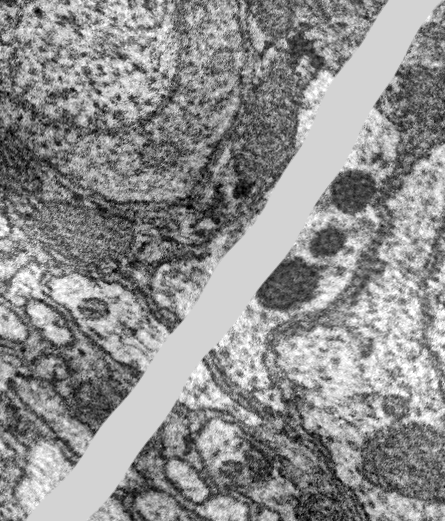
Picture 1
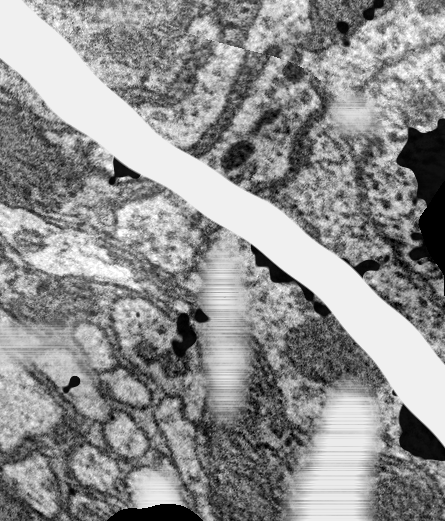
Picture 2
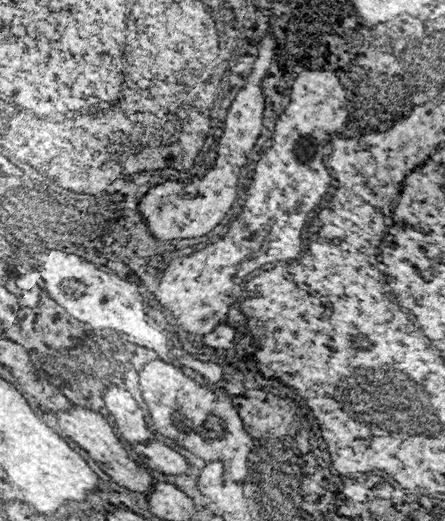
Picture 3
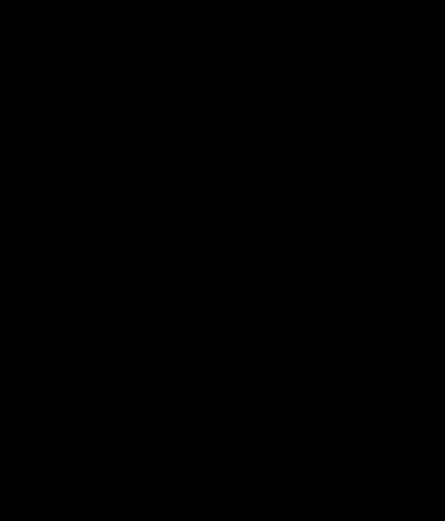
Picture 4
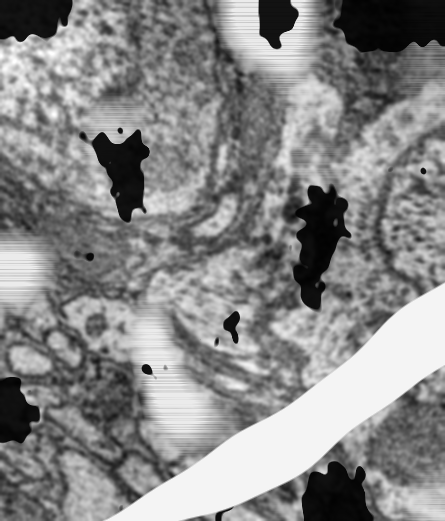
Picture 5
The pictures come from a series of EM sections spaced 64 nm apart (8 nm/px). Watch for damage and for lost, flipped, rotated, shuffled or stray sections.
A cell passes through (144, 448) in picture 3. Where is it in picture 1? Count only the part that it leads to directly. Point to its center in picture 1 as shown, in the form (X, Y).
(230, 516)

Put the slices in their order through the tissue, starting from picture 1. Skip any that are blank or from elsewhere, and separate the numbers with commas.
1, 5, 2, 3

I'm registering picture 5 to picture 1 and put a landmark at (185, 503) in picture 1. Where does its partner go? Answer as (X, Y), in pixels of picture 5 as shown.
(165, 467)

